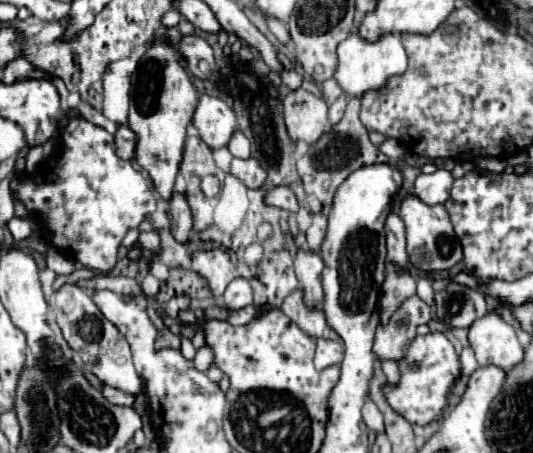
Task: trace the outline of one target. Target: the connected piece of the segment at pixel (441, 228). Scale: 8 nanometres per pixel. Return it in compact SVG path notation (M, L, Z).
M406 195L400 203L398 215L406 225L410 265L414 265L424 273L432 273L432 271L448 271L462 261L462 247L454 235L444 205L424 205L424 201L420 201L416 195Z

